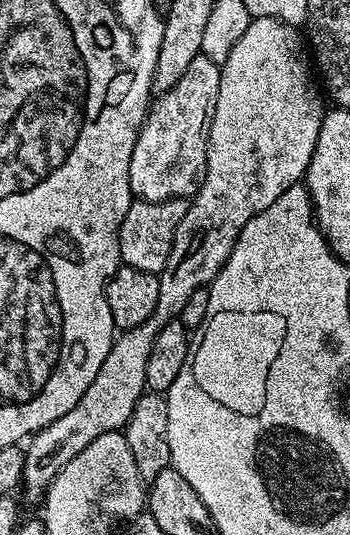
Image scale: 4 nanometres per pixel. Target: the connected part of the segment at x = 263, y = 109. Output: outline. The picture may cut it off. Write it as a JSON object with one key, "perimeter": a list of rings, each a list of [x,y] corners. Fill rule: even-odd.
{"perimeter":[[[254,17],[249,30],[236,35],[235,45],[228,50],[227,57],[221,60],[221,86],[217,90],[217,110],[213,110],[209,130],[205,178],[194,196],[190,197],[185,218],[181,218],[181,226],[177,226],[169,262],[158,273],[157,306],[151,317],[141,322],[141,326],[128,328],[116,335],[109,354],[105,354],[105,362],[101,362],[101,370],[97,370],[97,378],[93,378],[93,382],[89,382],[89,390],[81,394],[81,402],[77,402],[77,406],[73,406],[69,414],[61,414],[57,422],[49,422],[49,426],[45,426],[26,441],[27,457],[21,492],[29,499],[42,501],[51,480],[57,478],[65,462],[69,462],[69,458],[77,458],[77,454],[81,454],[81,450],[85,450],[85,446],[89,446],[93,438],[101,438],[101,434],[106,432],[126,429],[137,402],[147,388],[145,366],[149,363],[149,350],[153,350],[153,338],[157,338],[157,334],[169,321],[179,318],[185,302],[189,302],[196,290],[210,285],[225,266],[229,254],[233,254],[233,246],[237,246],[241,230],[245,230],[248,222],[261,214],[261,210],[273,206],[273,202],[277,202],[277,198],[281,198],[285,190],[306,177],[313,150],[317,146],[317,134],[321,134],[325,96],[313,75],[313,64],[309,59],[304,37],[300,29],[298,32],[295,28],[298,27],[286,20]]]}

